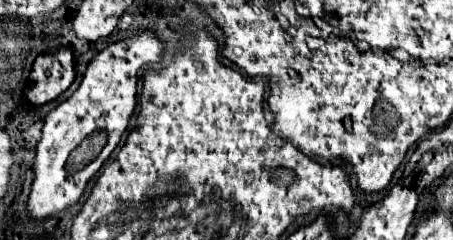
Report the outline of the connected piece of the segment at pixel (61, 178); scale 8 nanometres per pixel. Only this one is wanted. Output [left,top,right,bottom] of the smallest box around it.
[27,32,165,222]

